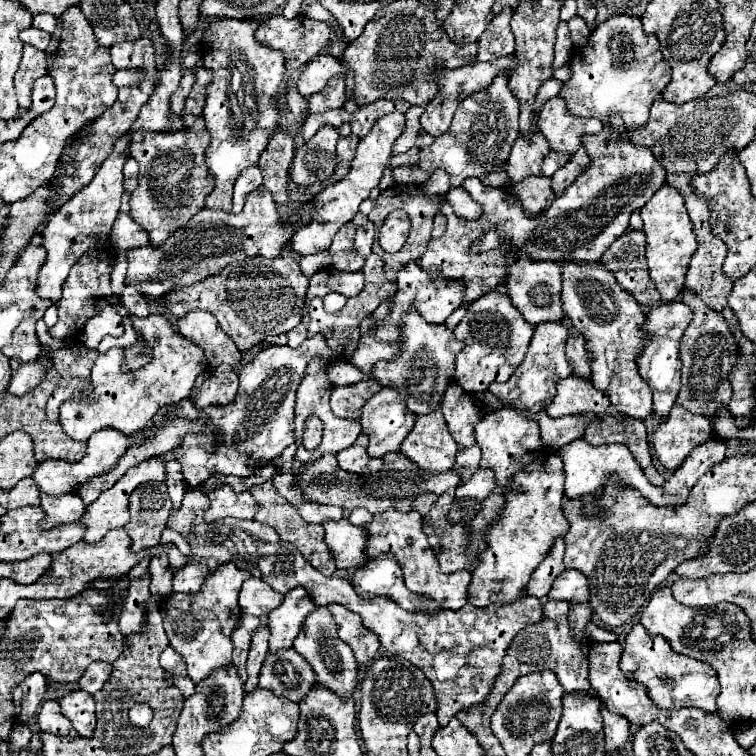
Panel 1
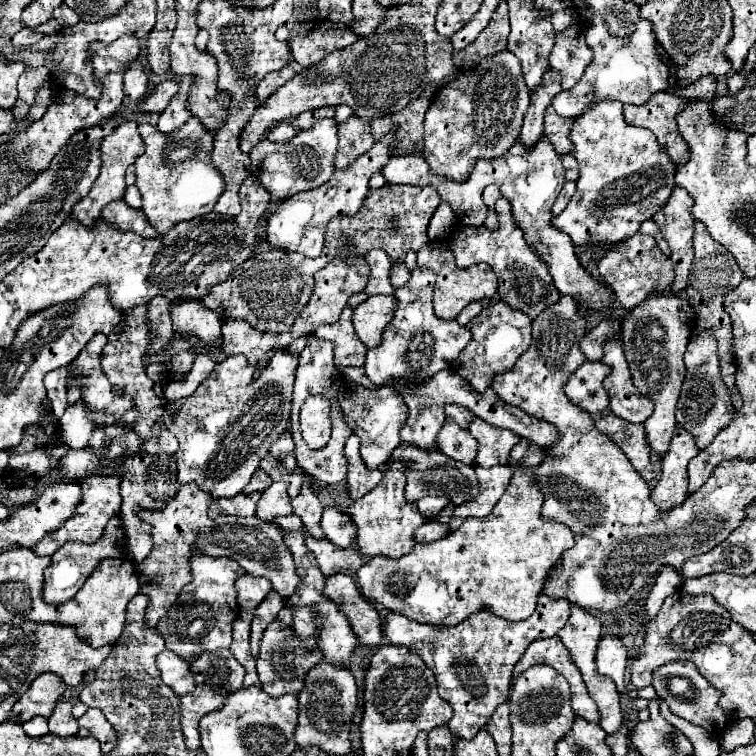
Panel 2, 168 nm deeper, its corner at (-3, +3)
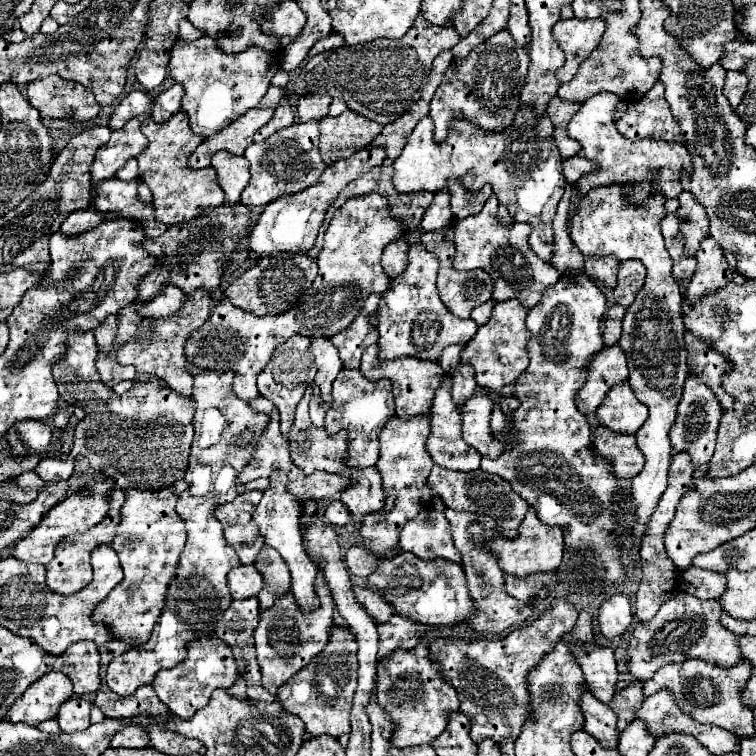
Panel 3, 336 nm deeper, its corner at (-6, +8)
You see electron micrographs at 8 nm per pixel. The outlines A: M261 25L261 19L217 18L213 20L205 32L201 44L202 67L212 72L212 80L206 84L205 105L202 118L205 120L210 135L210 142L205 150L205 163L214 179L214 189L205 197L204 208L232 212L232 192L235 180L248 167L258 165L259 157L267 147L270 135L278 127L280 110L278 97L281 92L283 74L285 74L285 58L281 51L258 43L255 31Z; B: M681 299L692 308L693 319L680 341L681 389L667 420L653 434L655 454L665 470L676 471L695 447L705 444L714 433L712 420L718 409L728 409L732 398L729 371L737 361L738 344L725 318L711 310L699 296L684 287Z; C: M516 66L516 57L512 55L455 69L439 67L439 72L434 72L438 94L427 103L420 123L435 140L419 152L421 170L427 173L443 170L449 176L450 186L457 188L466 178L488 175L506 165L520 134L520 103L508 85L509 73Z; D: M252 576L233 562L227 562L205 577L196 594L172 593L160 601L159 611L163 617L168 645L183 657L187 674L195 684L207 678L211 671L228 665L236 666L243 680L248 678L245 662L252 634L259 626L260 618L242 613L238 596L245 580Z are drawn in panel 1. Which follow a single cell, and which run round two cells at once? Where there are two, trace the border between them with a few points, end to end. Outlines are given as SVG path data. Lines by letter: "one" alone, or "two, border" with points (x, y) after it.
A: one
B: two, border (675, 405), (680, 405), (695, 414), (705, 415), (711, 421)
C: two, border (508, 73), (501, 71), (483, 89), (467, 95), (456, 106), (445, 131), (435, 137)
D: two, border (242, 613), (231, 632), (232, 664)

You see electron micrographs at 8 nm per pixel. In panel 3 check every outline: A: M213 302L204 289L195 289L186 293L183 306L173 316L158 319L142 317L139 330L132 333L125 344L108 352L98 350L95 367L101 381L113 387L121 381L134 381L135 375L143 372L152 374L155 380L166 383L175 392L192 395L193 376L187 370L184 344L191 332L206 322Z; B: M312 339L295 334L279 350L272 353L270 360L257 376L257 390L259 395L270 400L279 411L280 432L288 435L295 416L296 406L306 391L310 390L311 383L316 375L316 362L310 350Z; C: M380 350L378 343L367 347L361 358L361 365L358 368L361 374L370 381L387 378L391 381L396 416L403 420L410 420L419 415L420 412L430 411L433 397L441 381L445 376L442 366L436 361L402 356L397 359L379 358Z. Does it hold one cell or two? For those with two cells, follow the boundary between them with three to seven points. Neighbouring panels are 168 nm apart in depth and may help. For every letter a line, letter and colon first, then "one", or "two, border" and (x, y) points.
A: two, border (114, 350), (113, 358), (118, 363), (130, 365), (137, 372)
B: one
C: one

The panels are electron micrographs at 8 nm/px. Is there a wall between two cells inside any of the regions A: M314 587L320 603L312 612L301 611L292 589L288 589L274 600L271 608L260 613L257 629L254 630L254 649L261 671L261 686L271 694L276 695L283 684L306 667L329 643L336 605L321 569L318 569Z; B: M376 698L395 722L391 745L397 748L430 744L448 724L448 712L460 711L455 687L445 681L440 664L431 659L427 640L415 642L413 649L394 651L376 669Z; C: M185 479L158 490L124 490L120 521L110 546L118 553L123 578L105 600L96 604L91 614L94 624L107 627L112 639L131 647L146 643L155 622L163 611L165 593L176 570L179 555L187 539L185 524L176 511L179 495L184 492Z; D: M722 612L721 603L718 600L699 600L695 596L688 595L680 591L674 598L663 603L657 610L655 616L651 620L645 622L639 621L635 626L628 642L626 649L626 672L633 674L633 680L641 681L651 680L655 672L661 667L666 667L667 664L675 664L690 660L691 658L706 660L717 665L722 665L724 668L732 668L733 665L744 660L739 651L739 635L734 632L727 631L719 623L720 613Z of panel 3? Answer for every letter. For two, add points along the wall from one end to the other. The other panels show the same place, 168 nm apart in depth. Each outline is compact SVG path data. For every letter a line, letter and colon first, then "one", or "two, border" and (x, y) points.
A: one
B: one
C: one
D: one

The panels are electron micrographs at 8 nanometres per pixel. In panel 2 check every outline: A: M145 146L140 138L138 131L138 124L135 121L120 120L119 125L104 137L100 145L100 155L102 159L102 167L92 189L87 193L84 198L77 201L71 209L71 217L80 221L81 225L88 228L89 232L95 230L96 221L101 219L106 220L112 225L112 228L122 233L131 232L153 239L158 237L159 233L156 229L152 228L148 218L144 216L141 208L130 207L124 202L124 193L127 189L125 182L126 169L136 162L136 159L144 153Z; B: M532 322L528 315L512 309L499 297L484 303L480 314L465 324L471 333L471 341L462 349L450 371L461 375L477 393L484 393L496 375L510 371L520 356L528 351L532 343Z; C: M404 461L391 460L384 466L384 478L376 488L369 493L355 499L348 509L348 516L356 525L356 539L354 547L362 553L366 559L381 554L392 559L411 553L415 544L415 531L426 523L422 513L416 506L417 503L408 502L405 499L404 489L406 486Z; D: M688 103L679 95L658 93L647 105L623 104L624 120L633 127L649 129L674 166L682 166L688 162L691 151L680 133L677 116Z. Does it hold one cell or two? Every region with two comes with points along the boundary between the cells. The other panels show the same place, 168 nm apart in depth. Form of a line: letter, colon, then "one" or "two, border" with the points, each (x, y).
A: two, border (122, 200), (110, 203), (102, 211), (102, 218)
B: one
C: one
D: one

